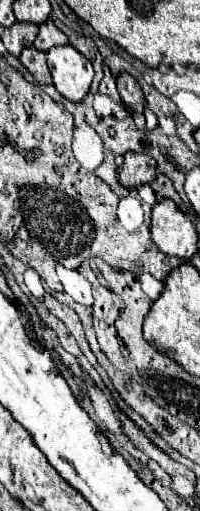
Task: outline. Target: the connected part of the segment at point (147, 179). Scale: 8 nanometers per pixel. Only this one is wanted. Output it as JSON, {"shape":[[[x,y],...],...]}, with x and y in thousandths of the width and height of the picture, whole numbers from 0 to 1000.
{"shape":[[[640,295],[620,303],[620,323],[600,327],[590,350],[600,350],[610,366],[670,370],[670,366],[760,358],[780,346],[770,331],[780,331],[780,315],[750,303]]]}

